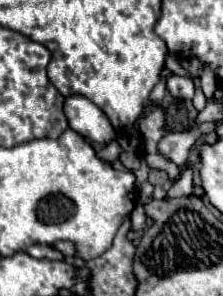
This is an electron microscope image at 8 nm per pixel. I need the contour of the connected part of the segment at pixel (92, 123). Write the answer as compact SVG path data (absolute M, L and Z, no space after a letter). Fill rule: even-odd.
M68 96L64 102L64 114L70 122L70 128L76 130L82 138L108 144L116 140L116 130L108 122L106 114L84 96Z

